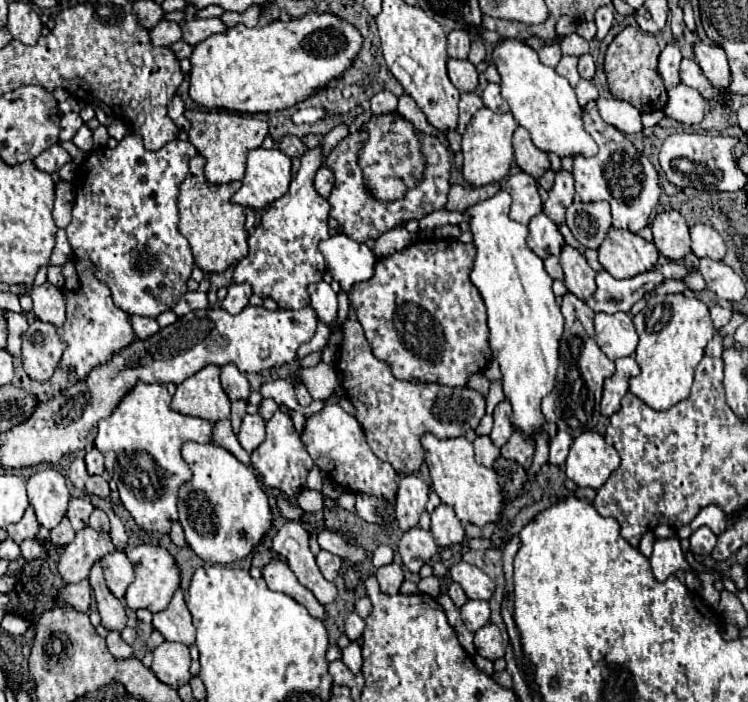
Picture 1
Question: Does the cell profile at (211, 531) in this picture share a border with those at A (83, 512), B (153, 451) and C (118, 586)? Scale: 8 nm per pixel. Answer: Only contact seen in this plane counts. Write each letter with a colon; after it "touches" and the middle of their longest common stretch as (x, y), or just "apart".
A: apart
B: touches (190, 469)
C: apart

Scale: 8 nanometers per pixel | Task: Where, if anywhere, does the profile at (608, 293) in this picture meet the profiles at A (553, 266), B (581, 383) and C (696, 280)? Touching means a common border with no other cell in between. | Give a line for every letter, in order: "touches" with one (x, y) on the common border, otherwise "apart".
A: apart
B: touches (590, 307)
C: touches (686, 274)

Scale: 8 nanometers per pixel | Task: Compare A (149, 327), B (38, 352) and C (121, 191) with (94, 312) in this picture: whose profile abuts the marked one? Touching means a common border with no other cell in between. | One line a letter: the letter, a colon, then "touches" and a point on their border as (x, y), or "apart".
A: touches (131, 327)
B: touches (63, 347)
C: touches (103, 282)

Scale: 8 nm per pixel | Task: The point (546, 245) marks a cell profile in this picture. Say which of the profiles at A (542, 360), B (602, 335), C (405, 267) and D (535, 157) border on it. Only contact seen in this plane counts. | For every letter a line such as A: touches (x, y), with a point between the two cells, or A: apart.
A: touches (530, 247)
B: apart
C: apart
D: apart

